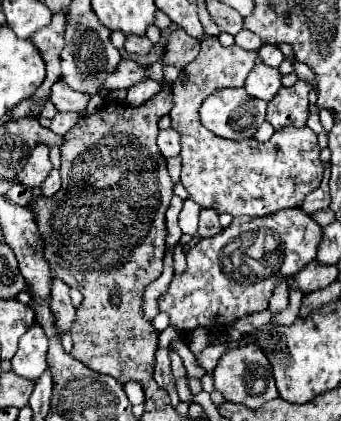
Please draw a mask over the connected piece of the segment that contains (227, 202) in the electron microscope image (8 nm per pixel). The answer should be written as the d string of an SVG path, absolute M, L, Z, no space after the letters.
M208 36L202 40L200 54L190 64L186 64L186 68L182 68L178 80L172 84L174 108L170 110L170 118L172 118L172 128L176 132L180 132L180 136L182 136L182 152L180 152L182 176L180 176L180 182L188 190L190 200L194 200L198 206L214 208L218 214L228 212L234 218L238 218L238 216L266 216L266 214L272 214L282 208L296 208L302 204L302 200L312 190L316 190L320 186L322 174L324 174L324 168L320 162L320 146L318 146L316 134L308 126L284 128L284 132L274 132L274 136L268 142L260 144L252 138L250 140L218 138L200 124L198 108L206 100L206 96L218 88L244 86L246 76L250 74L250 70L256 64L256 58L258 58L256 50L244 50L236 44L224 48L224 46L220 46L218 38Z

